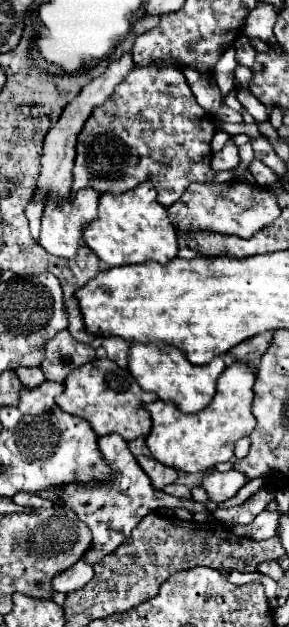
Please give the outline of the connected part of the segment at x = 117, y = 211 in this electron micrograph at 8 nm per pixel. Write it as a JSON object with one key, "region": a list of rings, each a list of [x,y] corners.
{"region":[[[142,183],[128,193],[112,195],[104,193],[98,205],[98,217],[84,227],[86,245],[108,267],[132,265],[132,263],[168,263],[178,255],[178,235],[166,209],[156,201],[156,189],[152,183]]]}

